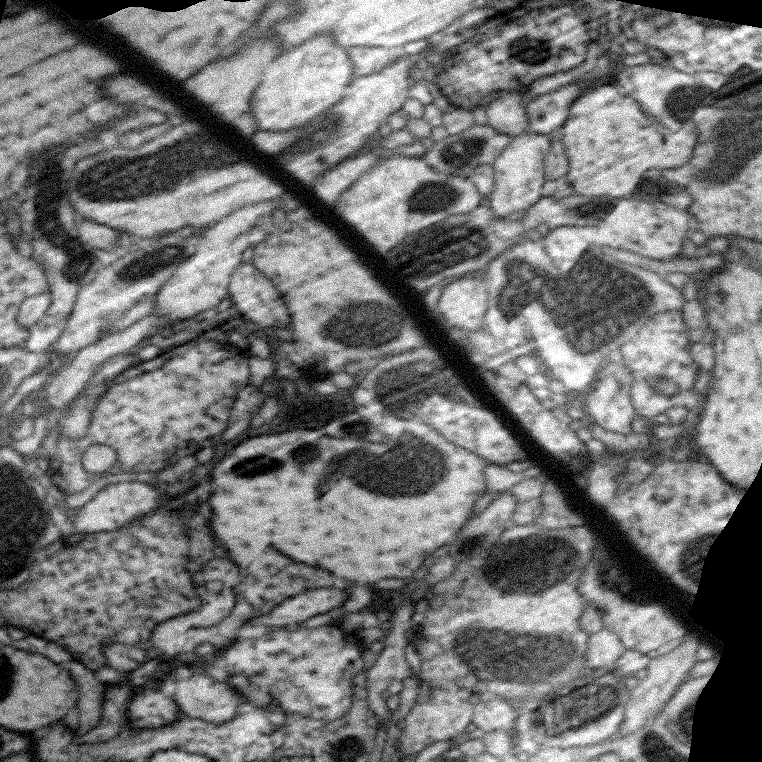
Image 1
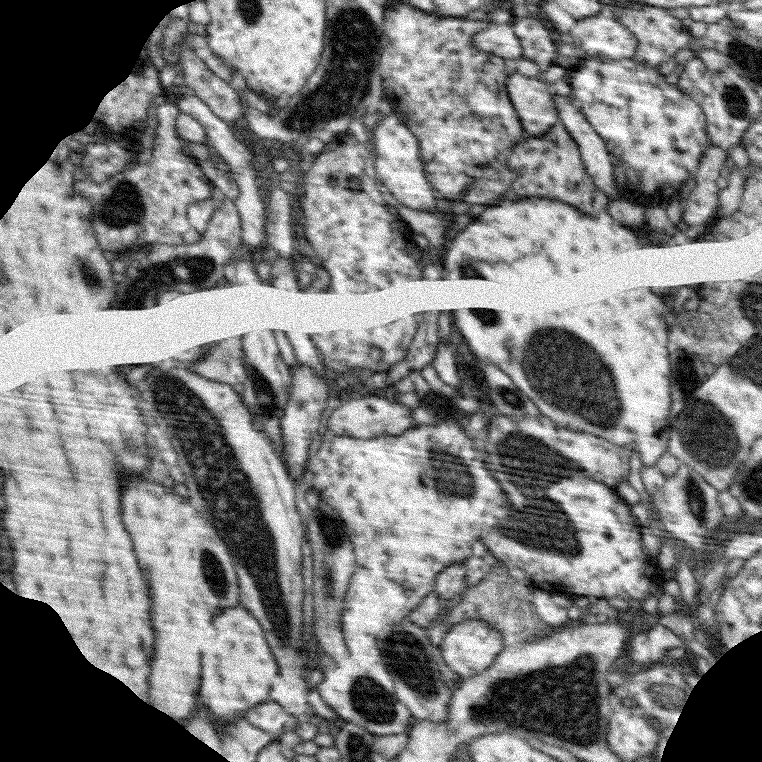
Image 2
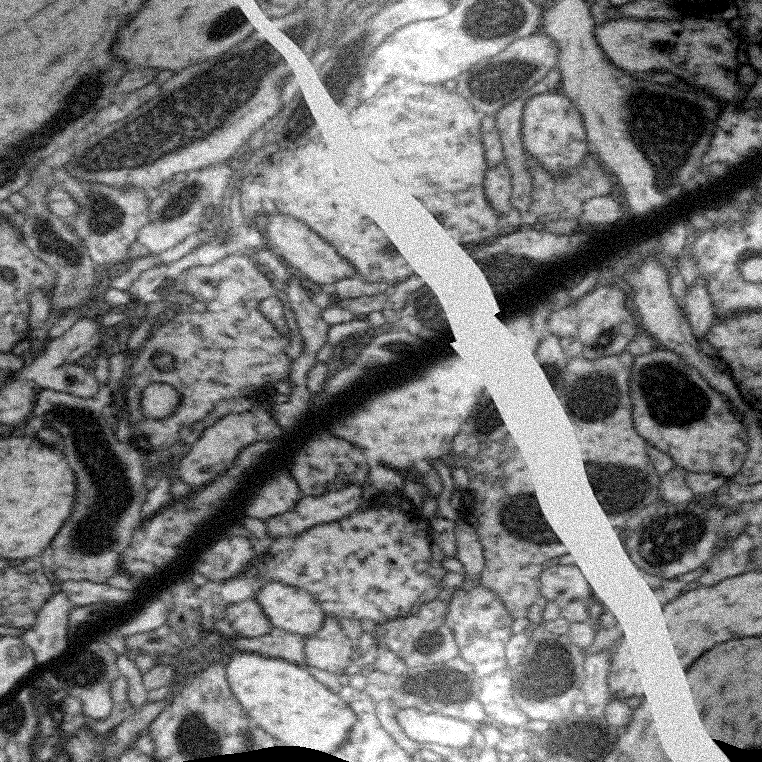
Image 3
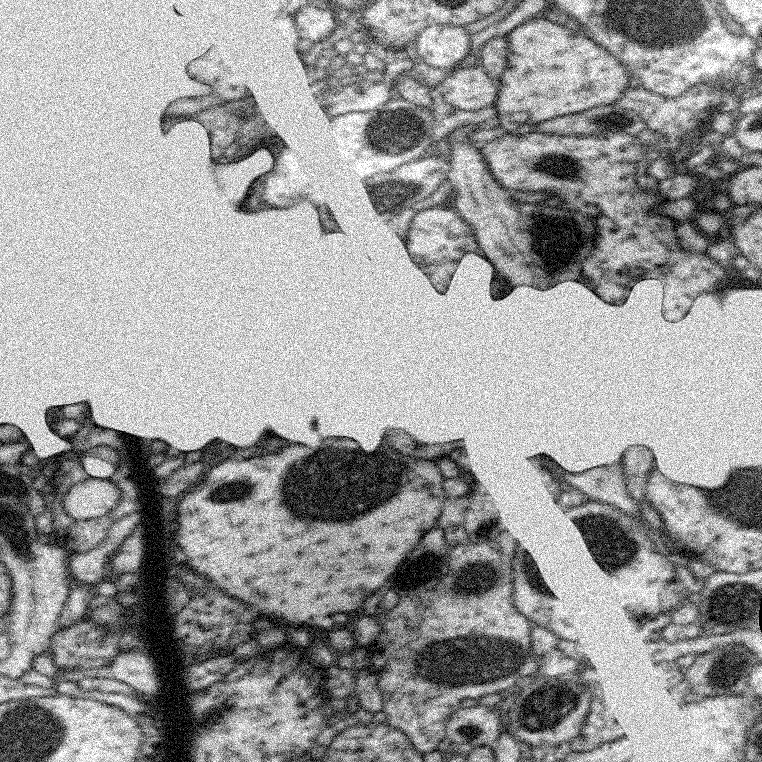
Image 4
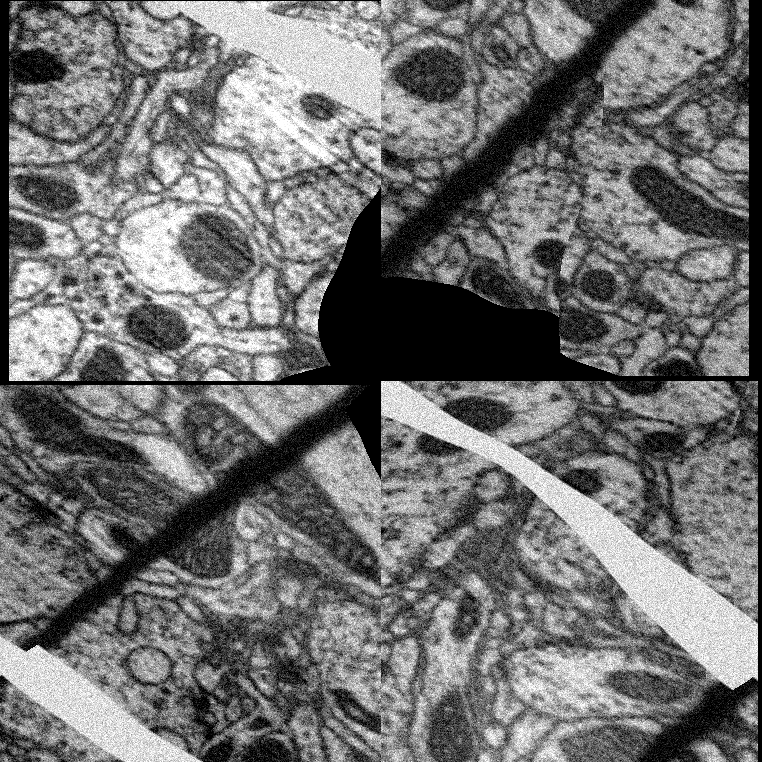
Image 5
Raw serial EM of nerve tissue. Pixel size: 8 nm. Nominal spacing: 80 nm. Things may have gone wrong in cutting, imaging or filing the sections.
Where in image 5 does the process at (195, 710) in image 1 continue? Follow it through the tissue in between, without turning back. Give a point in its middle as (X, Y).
(714, 263)

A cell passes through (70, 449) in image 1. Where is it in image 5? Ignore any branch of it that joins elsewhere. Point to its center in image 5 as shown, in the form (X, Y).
(76, 656)

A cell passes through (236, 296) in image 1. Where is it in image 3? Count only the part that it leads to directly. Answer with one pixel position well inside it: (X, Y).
(311, 255)

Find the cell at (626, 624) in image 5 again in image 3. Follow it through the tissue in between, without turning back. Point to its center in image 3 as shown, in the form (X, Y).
(498, 183)

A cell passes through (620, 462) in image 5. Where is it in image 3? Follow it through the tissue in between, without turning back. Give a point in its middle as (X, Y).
(554, 134)

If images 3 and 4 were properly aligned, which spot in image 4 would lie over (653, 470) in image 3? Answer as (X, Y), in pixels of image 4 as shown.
(537, 641)

